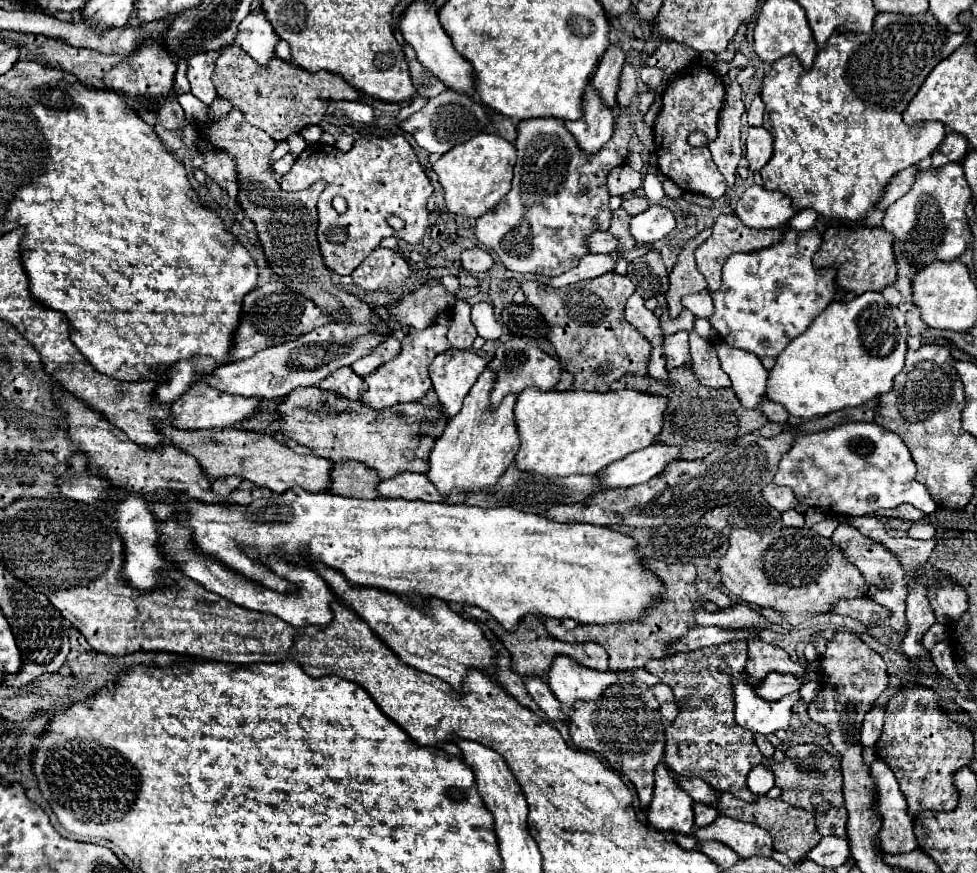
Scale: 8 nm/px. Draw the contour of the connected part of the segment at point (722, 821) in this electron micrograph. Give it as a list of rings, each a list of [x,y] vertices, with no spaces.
[[[726,815],[716,817],[710,825],[696,827],[694,837],[698,841],[720,841],[728,845],[732,851],[738,853],[738,857],[770,857],[772,855],[772,839],[768,833],[764,833],[758,825],[750,825],[746,821],[738,821]]]

